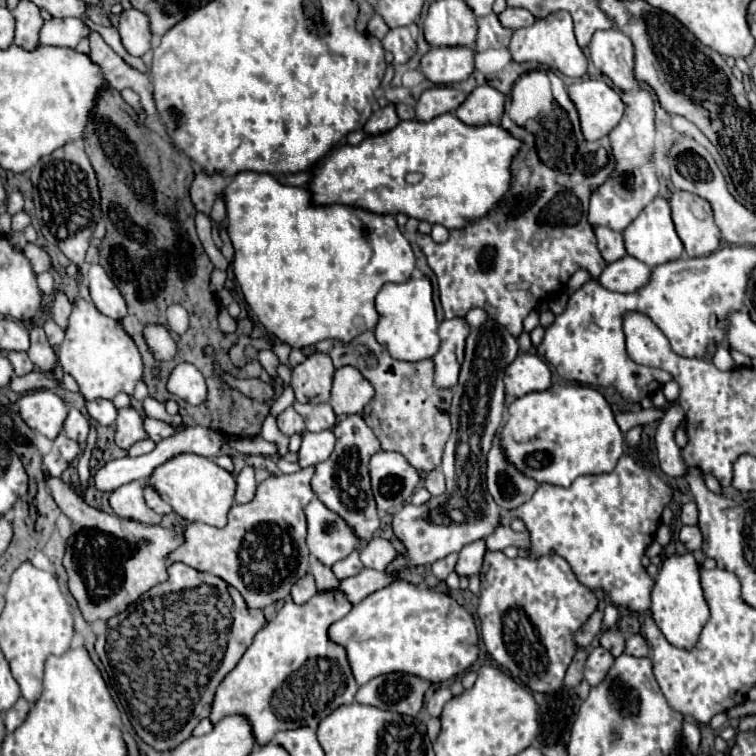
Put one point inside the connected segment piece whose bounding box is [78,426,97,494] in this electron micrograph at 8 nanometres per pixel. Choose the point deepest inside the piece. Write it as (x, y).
(84, 474)

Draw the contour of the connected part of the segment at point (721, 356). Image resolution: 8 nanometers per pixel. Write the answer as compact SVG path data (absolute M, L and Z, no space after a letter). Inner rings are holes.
M719 345L715 349L715 353L713 353L713 365L717 369L721 369L721 371L731 371L735 367L735 363L731 359L731 353L729 353L729 349L725 345Z

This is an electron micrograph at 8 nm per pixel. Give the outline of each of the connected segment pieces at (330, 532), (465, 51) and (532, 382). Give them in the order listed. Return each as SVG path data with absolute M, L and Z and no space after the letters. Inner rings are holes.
M313 499L305 507L307 515L307 547L325 567L333 567L353 551L363 549L363 541L355 531L319 499Z
M431 47L419 69L433 83L459 83L475 71L475 51L471 47Z
M519 353L505 369L503 381L507 395L523 397L531 391L545 391L551 385L551 371L537 355Z

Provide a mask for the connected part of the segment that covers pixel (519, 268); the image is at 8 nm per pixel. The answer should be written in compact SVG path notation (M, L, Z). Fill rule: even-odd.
M551 83L551 87L555 97L553 111L541 119L539 123L541 129L537 133L531 135L527 133L523 141L523 149L515 157L513 181L511 181L513 185L507 191L505 199L493 211L489 211L485 219L479 219L477 223L469 223L469 227L451 231L445 243L435 243L429 235L421 235L421 233L417 235L417 243L423 249L427 263L437 275L439 299L447 319L463 317L471 307L481 307L489 313L491 319L501 323L513 337L519 337L523 331L523 319L529 315L531 309L535 309L537 303L541 303L539 299L553 297L559 289L567 285L569 277L577 269L587 269L591 277L597 279L601 271L607 267L607 263L603 261L597 249L593 227L589 227L587 223L587 209L589 209L589 195L599 185L603 185L605 179L609 179L609 175L615 171L615 159L613 159L609 135L593 143L585 141L579 127L577 111L567 95L565 85L555 87Z

